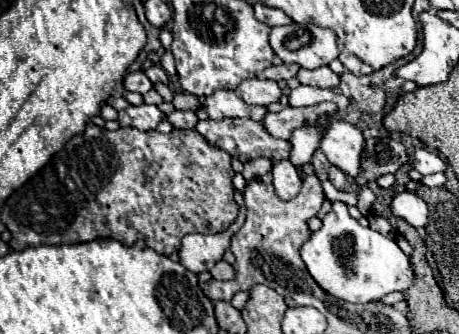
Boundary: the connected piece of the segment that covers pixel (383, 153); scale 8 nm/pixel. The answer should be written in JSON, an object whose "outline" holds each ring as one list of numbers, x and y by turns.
{"outline":[[368,136,362,152,362,172,356,178,356,184,364,186,382,174,394,174,406,162,408,154,400,140,390,136]]}

